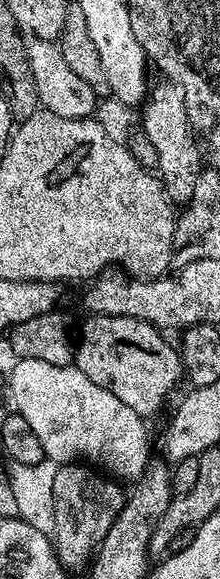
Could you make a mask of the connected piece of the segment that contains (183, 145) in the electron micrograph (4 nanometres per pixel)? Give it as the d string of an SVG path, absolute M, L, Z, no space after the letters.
M161 82L148 89L140 109L140 127L144 128L147 138L151 138L151 146L155 146L155 154L159 154L156 171L159 173L162 188L165 189L169 203L184 206L194 193L195 184L203 169L203 152L199 141L193 134L193 128L187 118L185 95L172 82Z

